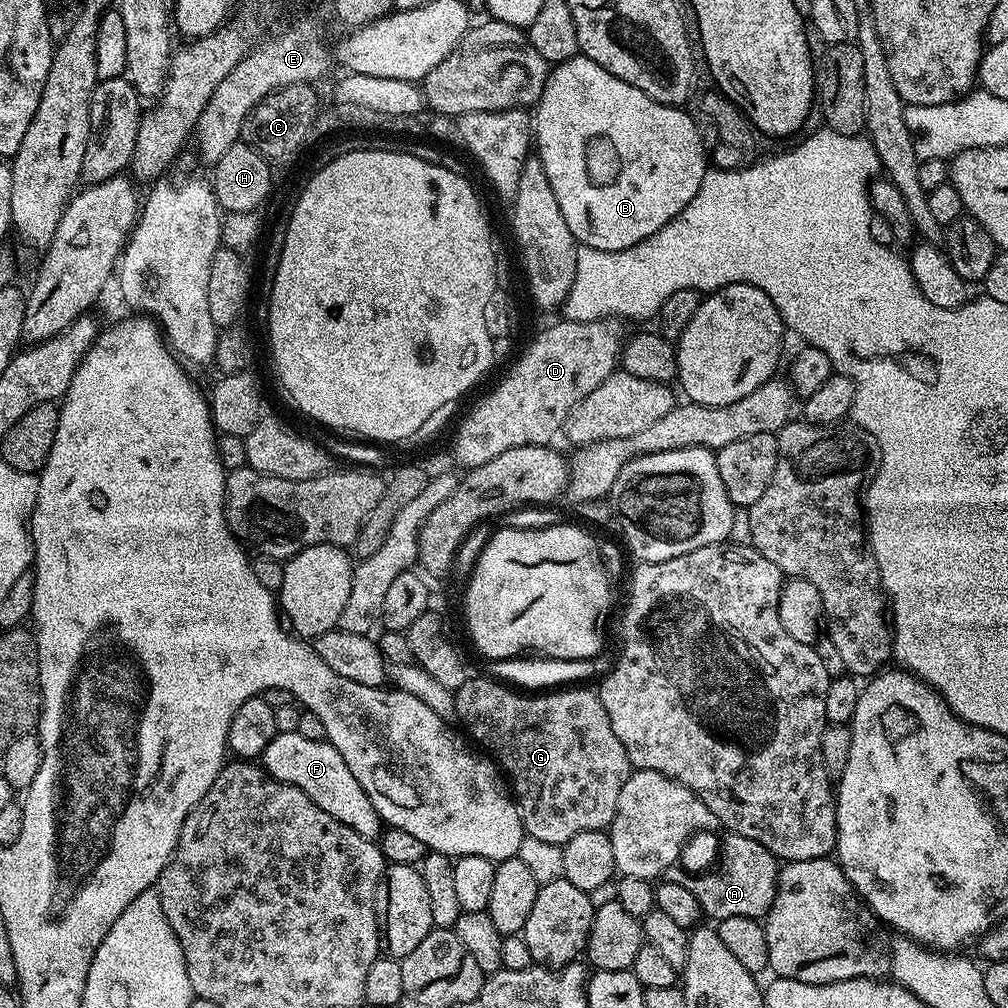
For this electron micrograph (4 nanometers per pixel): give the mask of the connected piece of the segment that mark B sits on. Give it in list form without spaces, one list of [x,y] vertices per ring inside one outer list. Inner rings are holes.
[[[583,54],[562,61],[549,71],[544,93],[534,106],[534,152],[542,162],[542,170],[546,170],[550,190],[554,190],[554,198],[558,198],[558,210],[562,210],[562,218],[566,218],[566,226],[570,226],[570,234],[574,234],[577,245],[607,252],[633,248],[638,242],[658,234],[658,230],[662,230],[662,226],[670,223],[690,202],[690,198],[698,194],[698,186],[702,186],[702,178],[710,168],[704,140],[698,134],[691,116],[683,107],[659,104],[654,98],[638,90],[638,86],[610,74],[610,70],[598,66],[598,62],[586,58]]]

